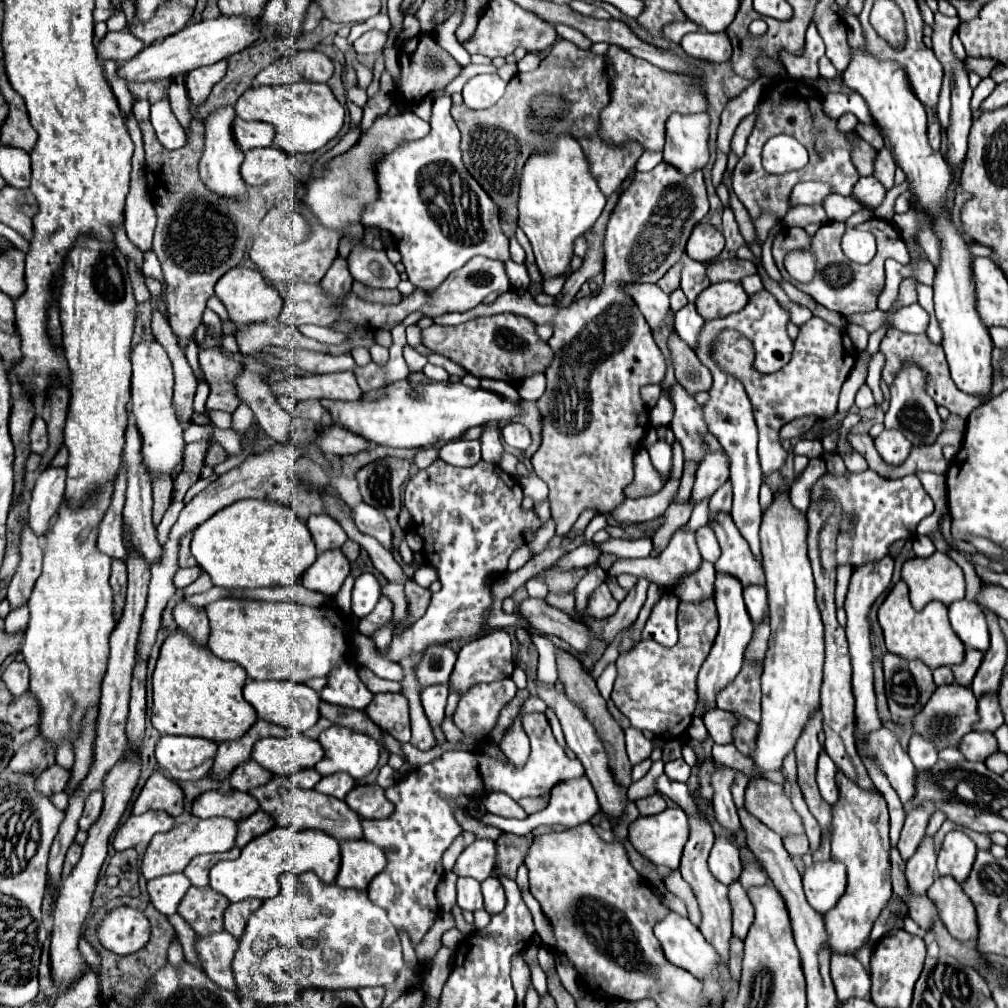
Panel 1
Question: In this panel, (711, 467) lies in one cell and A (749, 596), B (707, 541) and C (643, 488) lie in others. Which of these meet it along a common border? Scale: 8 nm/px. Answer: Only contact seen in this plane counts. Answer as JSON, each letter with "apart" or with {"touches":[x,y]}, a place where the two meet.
{"A":"apart","B":"apart","C":"apart"}

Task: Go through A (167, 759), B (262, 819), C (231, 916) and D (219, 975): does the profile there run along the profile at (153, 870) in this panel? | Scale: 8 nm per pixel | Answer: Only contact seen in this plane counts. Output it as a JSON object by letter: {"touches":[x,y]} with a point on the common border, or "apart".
{"A":"apart","B":{"touches":[236,834]},"C":"apart","D":"apart"}

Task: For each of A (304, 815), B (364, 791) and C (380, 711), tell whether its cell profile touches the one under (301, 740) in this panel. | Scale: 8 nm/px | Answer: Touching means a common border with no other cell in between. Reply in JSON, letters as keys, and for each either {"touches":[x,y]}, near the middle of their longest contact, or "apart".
{"A":{"touches":[281,775]},"B":"apart","C":"apart"}

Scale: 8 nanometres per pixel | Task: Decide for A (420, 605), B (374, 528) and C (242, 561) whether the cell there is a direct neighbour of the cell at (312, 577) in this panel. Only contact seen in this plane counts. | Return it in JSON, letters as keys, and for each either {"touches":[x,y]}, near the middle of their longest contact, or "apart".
{"A":"apart","B":"apart","C":{"touches":[308,568]}}

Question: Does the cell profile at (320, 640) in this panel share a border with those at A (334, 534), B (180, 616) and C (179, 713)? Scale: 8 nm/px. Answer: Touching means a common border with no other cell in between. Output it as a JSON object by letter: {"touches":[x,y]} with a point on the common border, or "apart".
{"A":"apart","B":{"touches":[209,626]},"C":{"touches":[228,661]}}

